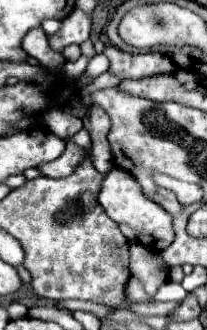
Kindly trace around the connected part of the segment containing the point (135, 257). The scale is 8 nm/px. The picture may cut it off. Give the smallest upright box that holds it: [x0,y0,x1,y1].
[130,243,168,295]

